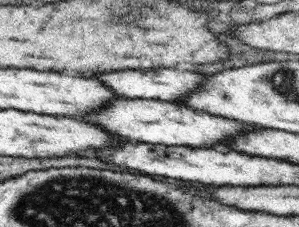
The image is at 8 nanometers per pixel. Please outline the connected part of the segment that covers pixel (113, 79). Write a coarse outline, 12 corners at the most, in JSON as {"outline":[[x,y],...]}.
{"outline":[[192,68],[89,73],[123,98],[181,101],[205,81]]}

